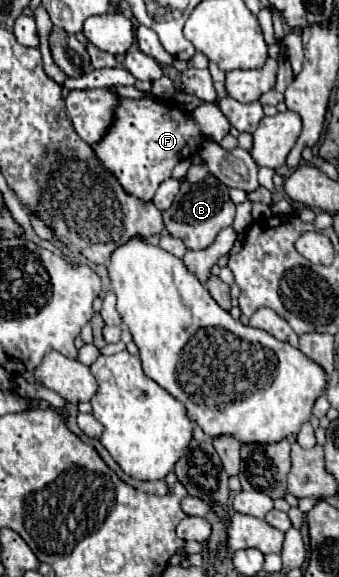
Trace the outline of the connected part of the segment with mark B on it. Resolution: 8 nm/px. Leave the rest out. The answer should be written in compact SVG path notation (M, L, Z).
M208 175L200 183L182 181L172 207L166 209L162 217L168 233L174 237L180 237L188 249L206 249L212 245L212 241L224 227L232 225L234 213L236 213L236 207L228 195L228 187L220 183L214 175Z

